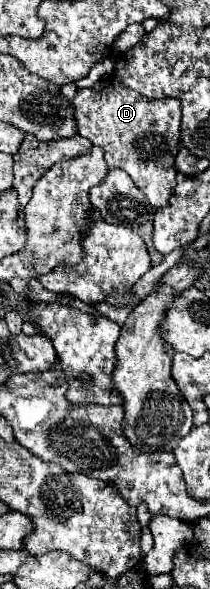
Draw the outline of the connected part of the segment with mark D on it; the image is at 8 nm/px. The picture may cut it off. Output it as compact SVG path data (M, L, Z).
M114 76L96 86L78 90L74 102L78 134L104 150L108 168L122 168L144 192L154 208L166 206L174 186L174 158L180 150L180 102L178 98L150 100L134 90L126 90Z

